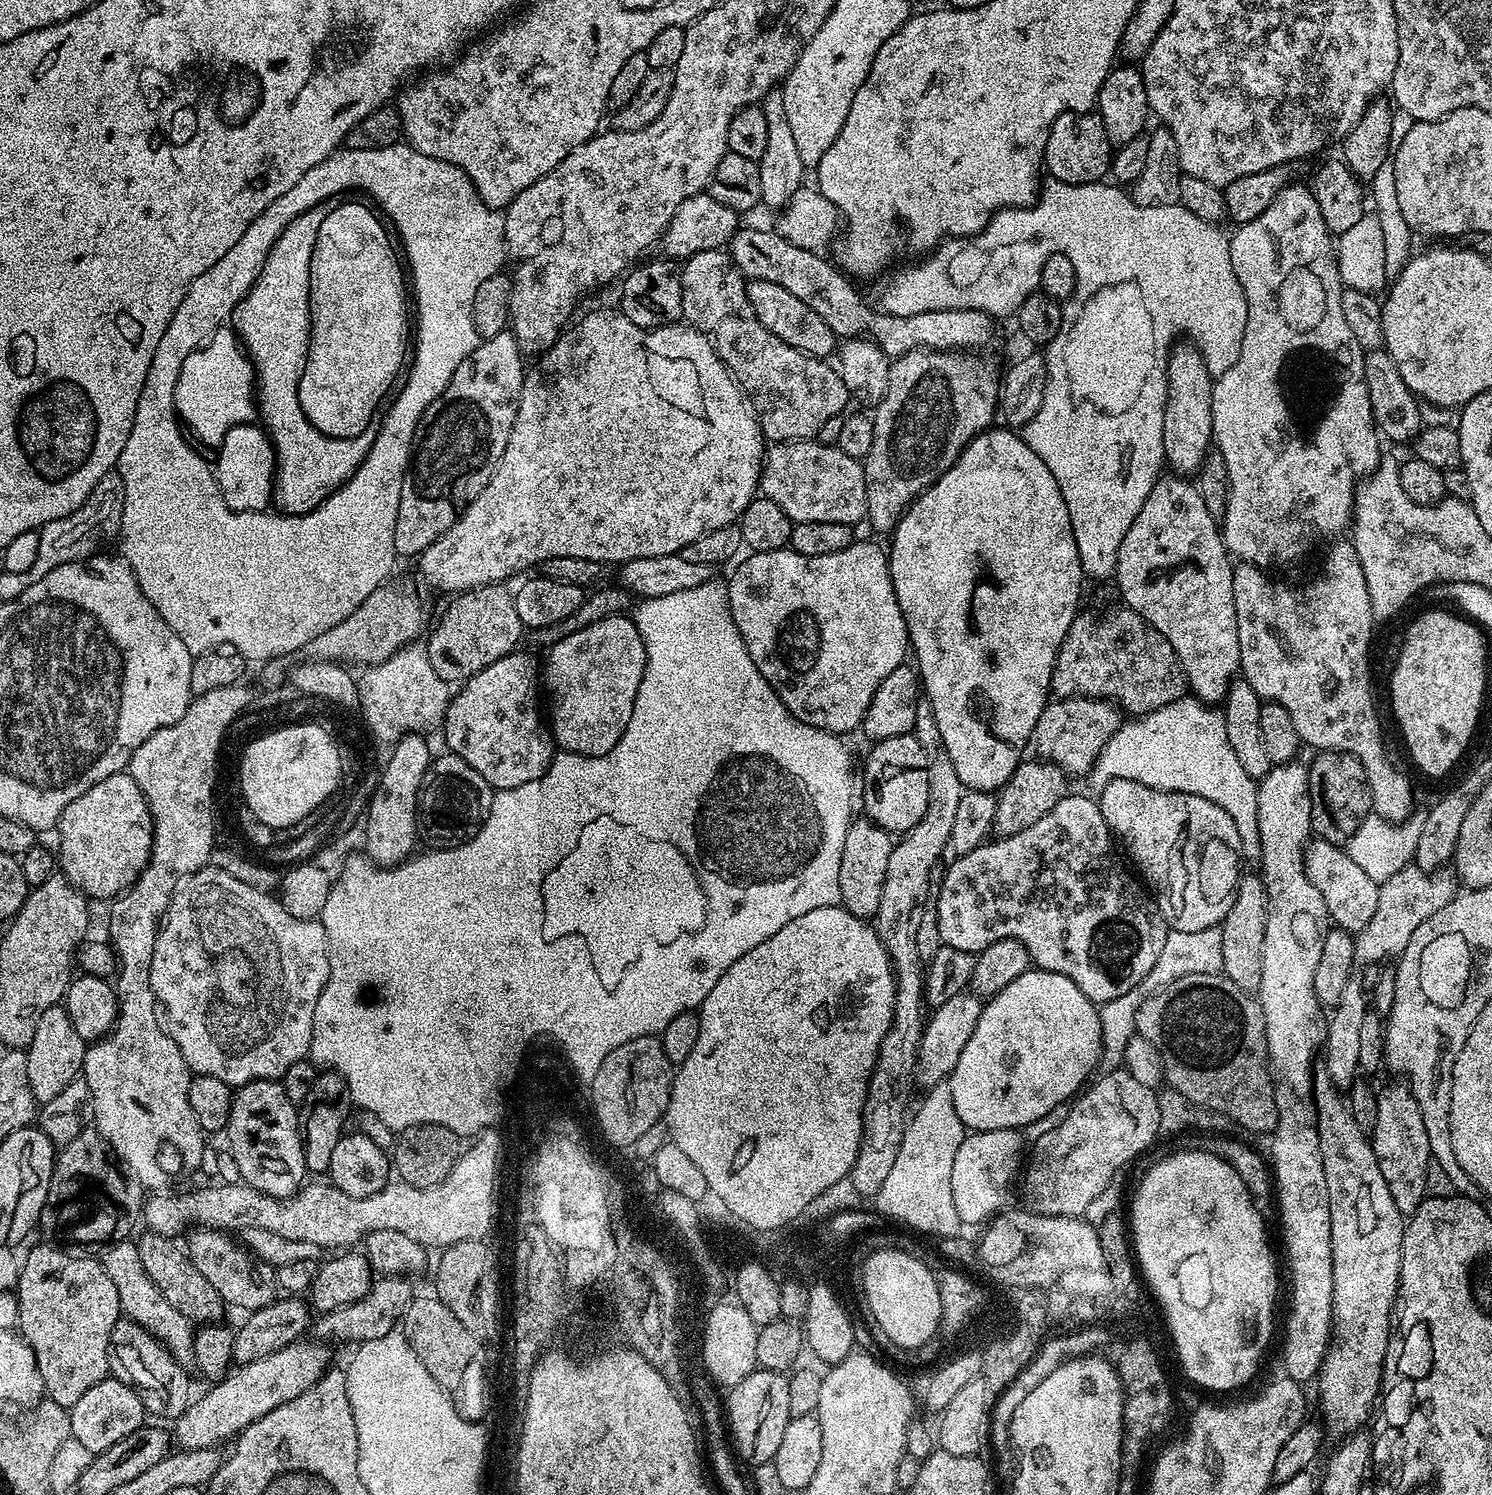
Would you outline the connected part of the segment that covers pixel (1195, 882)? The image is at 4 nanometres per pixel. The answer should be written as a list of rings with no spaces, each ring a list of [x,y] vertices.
[[[1126,778],[1111,780],[1109,784],[1103,785],[1099,792],[1100,813],[1109,833],[1119,843],[1120,840],[1124,843],[1129,858],[1136,863],[1135,871],[1150,889],[1156,902],[1156,909],[1164,915],[1164,922],[1169,929],[1173,932],[1193,932],[1223,924],[1242,875],[1240,856],[1232,852],[1231,846],[1228,845],[1242,840],[1242,833],[1236,828],[1230,814],[1226,814],[1222,806],[1198,794],[1163,792]]]

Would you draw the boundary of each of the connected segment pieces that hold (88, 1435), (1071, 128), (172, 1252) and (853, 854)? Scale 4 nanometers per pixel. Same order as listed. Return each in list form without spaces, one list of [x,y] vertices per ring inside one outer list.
[[[105,1378],[98,1382],[98,1386],[90,1386],[90,1390],[86,1390],[86,1394],[82,1394],[82,1398],[78,1398],[78,1402],[70,1409],[70,1436],[86,1450],[97,1454],[140,1429],[145,1423],[144,1416],[146,1417],[146,1409],[140,1401],[140,1392],[131,1383],[119,1378]]]
[[[1069,110],[1054,122],[1042,161],[1048,176],[1067,184],[1095,184],[1109,175],[1114,149],[1106,138],[1102,118],[1092,110]]]
[[[145,1231],[142,1233],[140,1240],[137,1239],[136,1249],[138,1250],[139,1257],[142,1259],[146,1272],[150,1275],[151,1281],[158,1286],[158,1290],[162,1291],[162,1296],[166,1298],[170,1306],[174,1310],[178,1310],[183,1317],[198,1326],[215,1325],[219,1323],[221,1318],[226,1313],[226,1305],[221,1295],[215,1290],[214,1286],[201,1273],[198,1268],[194,1266],[191,1259],[189,1259],[185,1249],[180,1245],[176,1246],[176,1242],[169,1236],[159,1235],[157,1232]]]
[[[853,819],[846,830],[846,842],[842,846],[842,862],[838,866],[838,890],[840,904],[851,916],[874,918],[882,902],[882,882],[886,882],[886,862],[892,853],[893,837],[873,820]]]

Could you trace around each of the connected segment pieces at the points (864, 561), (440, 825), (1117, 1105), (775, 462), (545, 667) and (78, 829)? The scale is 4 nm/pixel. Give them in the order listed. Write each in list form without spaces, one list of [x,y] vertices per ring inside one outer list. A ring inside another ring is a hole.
[[[857,539],[850,546],[838,550],[834,554],[807,556],[793,552],[791,547],[786,547],[773,552],[752,552],[744,561],[742,560],[735,565],[737,568],[732,580],[727,581],[728,601],[730,610],[734,614],[734,622],[746,642],[746,650],[750,650],[750,658],[754,658],[754,666],[758,666],[762,678],[766,678],[766,682],[770,682],[770,686],[776,691],[778,698],[782,698],[786,710],[790,710],[802,722],[837,734],[852,732],[855,728],[857,731],[863,725],[864,715],[870,706],[870,698],[874,698],[874,690],[878,690],[878,686],[882,686],[882,678],[886,678],[886,674],[892,673],[899,664],[905,663],[907,656],[904,655],[909,655],[910,652],[908,627],[902,610],[898,606],[898,598],[894,594],[892,575],[888,569],[887,551],[883,547],[880,549],[878,545],[871,544],[868,540]]]
[[[451,754],[443,755],[437,755],[428,765],[426,774],[422,778],[420,793],[416,796],[416,827],[419,839],[423,843],[425,840],[428,846],[436,850],[457,848],[458,845],[465,844],[467,840],[476,836],[478,830],[482,830],[482,826],[490,814],[494,795],[494,789],[488,785],[486,778],[482,778],[482,774],[478,774],[478,770],[474,770],[466,762],[462,762],[462,758]]]
[[[1123,1066],[1095,1080],[1083,1089],[1064,1121],[1042,1133],[1033,1148],[1031,1145],[1022,1172],[1027,1211],[1043,1216],[1083,1217],[1088,1206],[1109,1189],[1116,1171],[1157,1142],[1159,1108],[1153,1089],[1142,1086]]]
[[[815,439],[773,443],[764,457],[759,491],[778,502],[778,506],[798,524],[842,522],[856,526],[868,514],[863,463],[838,446],[822,444]]]
[[[624,614],[594,622],[547,649],[548,661],[542,664],[542,680],[548,683],[552,699],[550,735],[557,749],[583,756],[601,756],[614,746],[630,722],[634,698],[646,670],[646,646]]]
[[[127,771],[115,772],[110,778],[102,778],[102,782],[90,786],[84,794],[74,798],[74,802],[70,802],[70,806],[60,812],[59,832],[59,871],[76,887],[77,892],[83,892],[85,897],[93,901],[108,902],[121,892],[127,892],[142,874],[152,853],[152,815],[142,790],[138,790],[138,782],[134,782]]]

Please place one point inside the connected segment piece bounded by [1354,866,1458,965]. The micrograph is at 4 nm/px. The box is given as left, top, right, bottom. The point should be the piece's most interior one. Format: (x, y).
(1409, 897)

